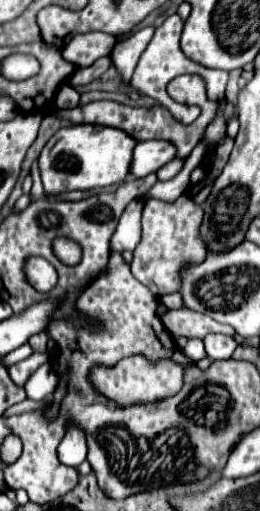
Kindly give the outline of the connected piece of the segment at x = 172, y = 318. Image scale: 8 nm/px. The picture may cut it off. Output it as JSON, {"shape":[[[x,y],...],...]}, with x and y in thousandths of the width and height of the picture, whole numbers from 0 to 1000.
{"shape":[[[719,603],[635,611],[627,634],[665,658],[719,658],[719,661],[788,661],[812,650],[850,650],[873,658],[904,654],[888,638],[842,634],[812,618],[750,611],[750,607],[719,607]]]}

